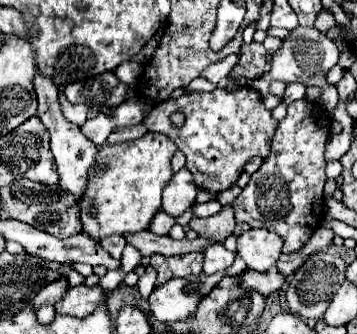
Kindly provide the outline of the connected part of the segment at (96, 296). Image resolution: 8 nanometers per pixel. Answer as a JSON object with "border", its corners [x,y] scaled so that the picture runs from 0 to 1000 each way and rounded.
{"border":[[[218,853],[218,859],[196,859],[179,877],[179,889],[151,913],[151,931],[157,943],[241,949],[246,937],[258,937],[258,925],[269,925],[269,913],[280,913],[280,901],[291,901],[291,877],[275,853],[263,859]]]}

